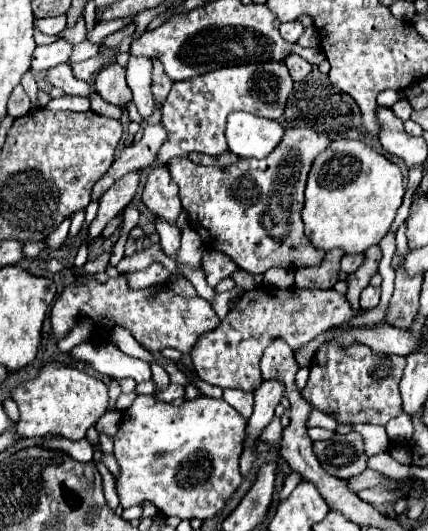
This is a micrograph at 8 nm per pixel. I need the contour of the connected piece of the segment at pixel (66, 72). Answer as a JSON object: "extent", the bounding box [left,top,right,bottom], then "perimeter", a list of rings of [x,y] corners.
{"extent":[44,64,94,96],"perimeter":[[[60,64],[60,66],[50,68],[44,76],[44,82],[54,86],[54,88],[64,90],[70,96],[88,96],[88,94],[94,92],[94,88],[88,82],[82,82],[82,80],[74,78],[68,64]]]}

